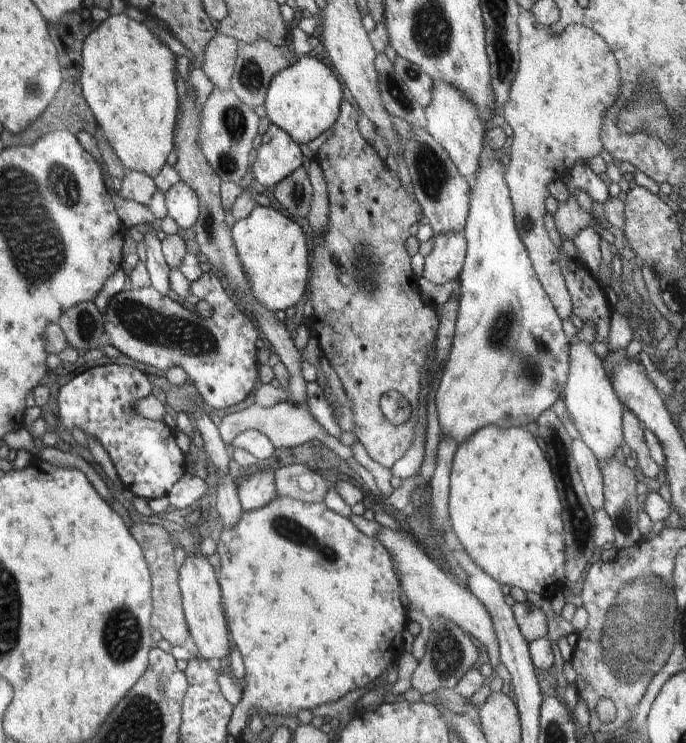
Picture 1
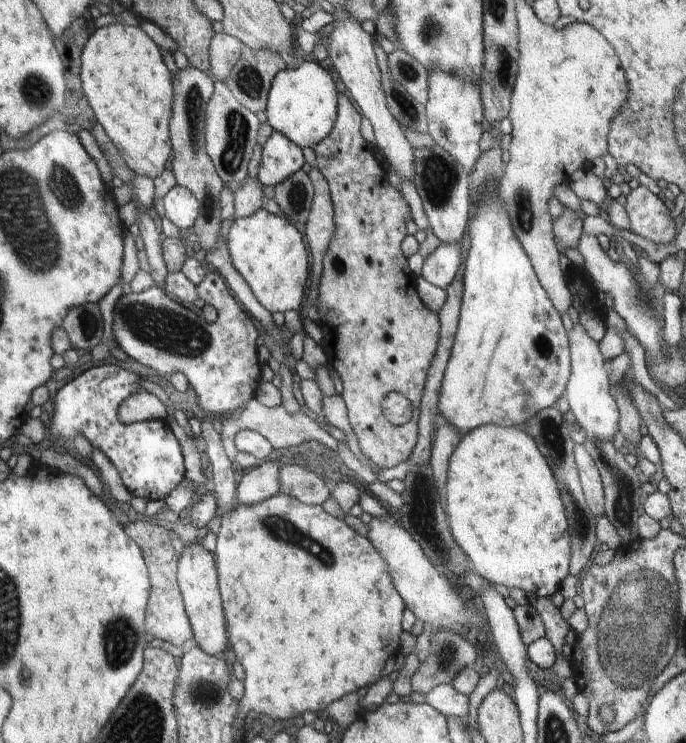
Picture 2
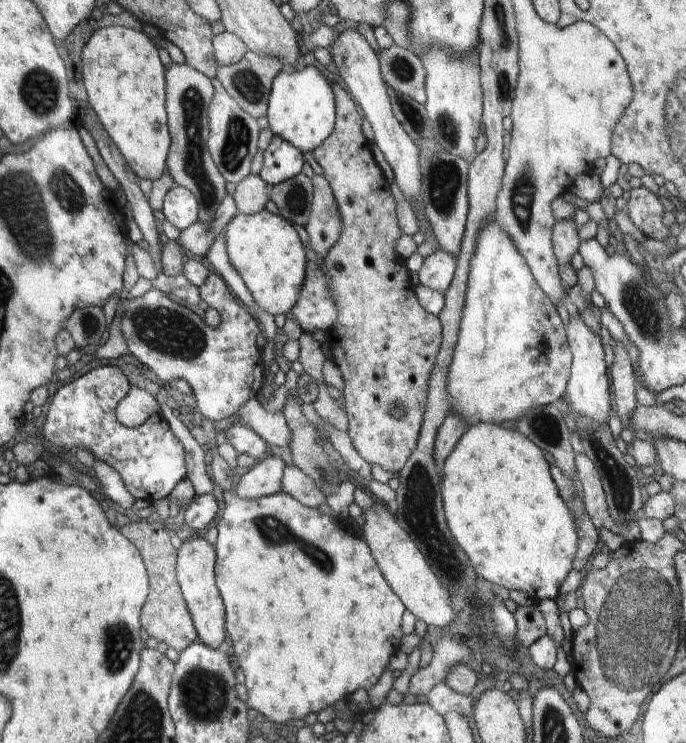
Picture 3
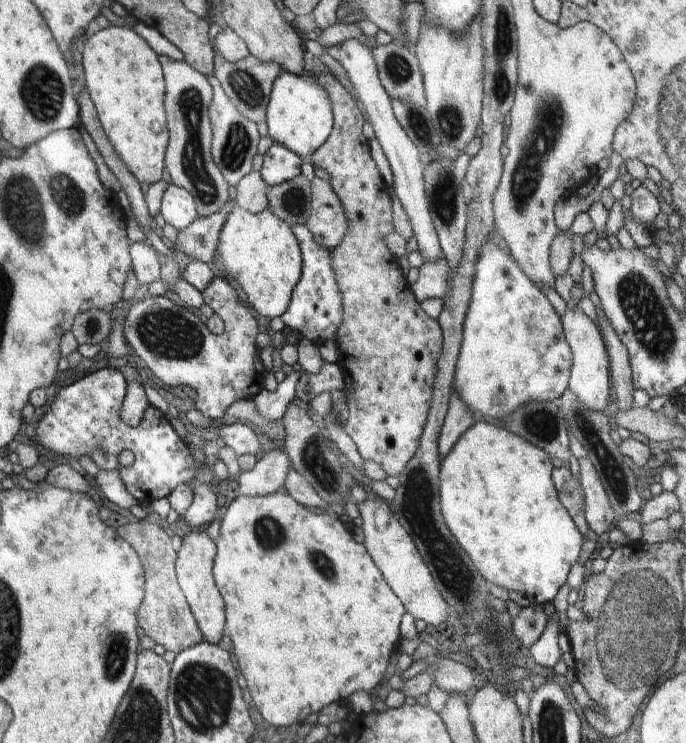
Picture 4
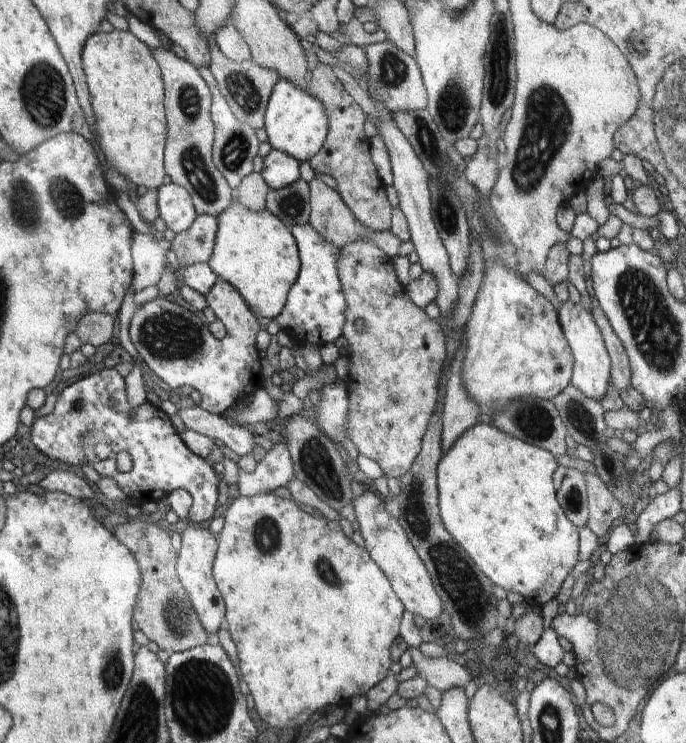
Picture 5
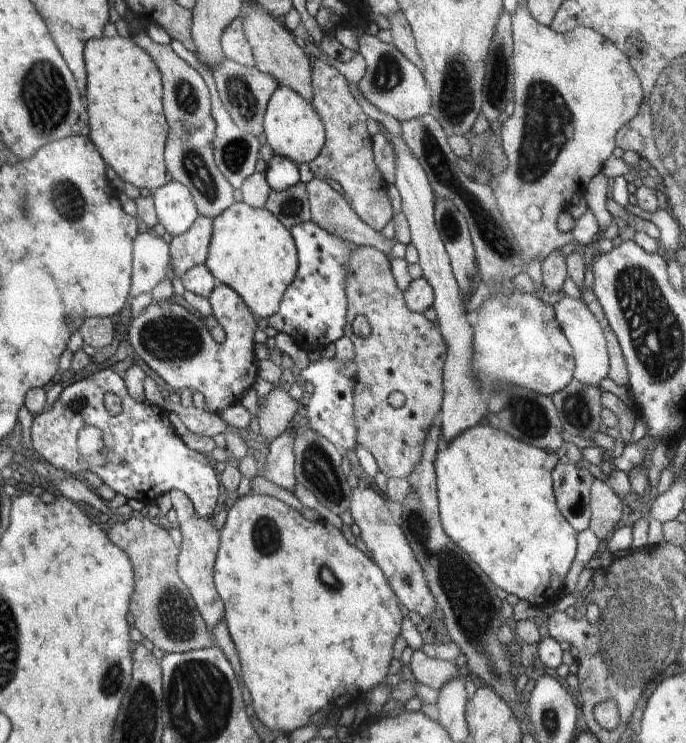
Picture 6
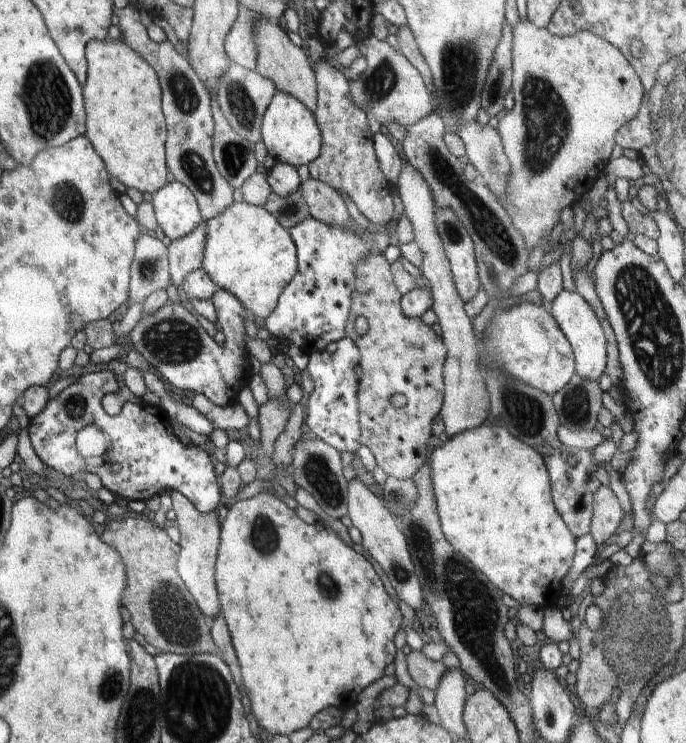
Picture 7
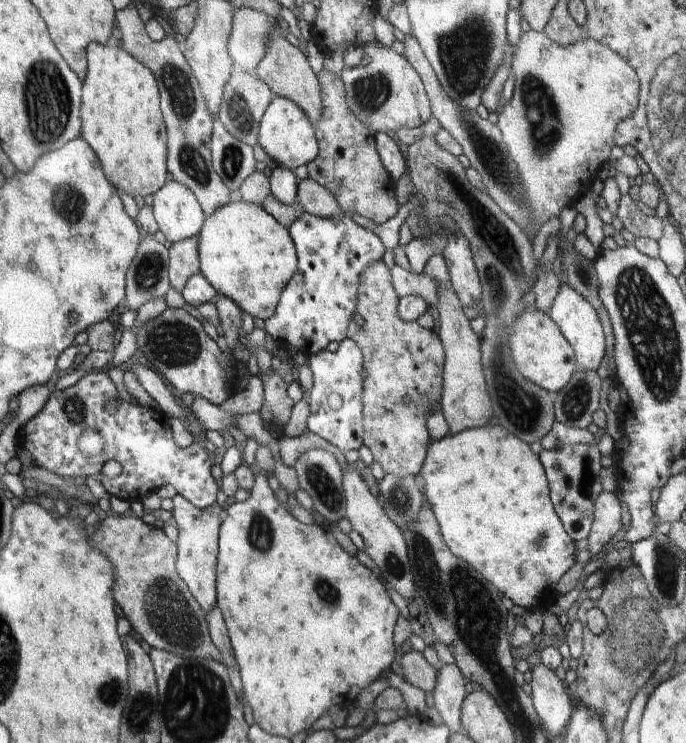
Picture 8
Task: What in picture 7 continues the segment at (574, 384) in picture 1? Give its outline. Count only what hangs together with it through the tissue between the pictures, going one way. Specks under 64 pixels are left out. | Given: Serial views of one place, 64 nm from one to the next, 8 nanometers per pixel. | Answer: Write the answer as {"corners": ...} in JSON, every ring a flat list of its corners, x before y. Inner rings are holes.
{"corners":[[563,290,551,302,550,314,568,339,575,356,575,369,581,377,598,380,607,365,607,338,597,314,578,292]]}

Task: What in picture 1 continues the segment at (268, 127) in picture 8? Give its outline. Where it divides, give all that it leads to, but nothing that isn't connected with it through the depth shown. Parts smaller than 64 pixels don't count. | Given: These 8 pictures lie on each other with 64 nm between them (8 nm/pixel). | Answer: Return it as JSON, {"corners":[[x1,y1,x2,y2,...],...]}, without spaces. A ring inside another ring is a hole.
{"corners":[[315,54,305,55,299,58,296,65,282,69,278,74,274,75,265,96,264,110,272,124,278,128,284,129,298,144,308,144,314,138,318,138,320,134,324,134,326,130,333,128,337,116,340,112,340,103,344,100,342,96,342,86,336,75,332,74,330,66,324,65]]}

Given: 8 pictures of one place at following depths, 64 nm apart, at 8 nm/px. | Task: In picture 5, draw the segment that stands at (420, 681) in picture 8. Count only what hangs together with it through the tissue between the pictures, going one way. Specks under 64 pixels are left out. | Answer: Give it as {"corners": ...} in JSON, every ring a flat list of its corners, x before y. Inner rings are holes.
{"corners":[[409,647,410,654,420,675,430,687,441,693,452,687,466,686,471,675,465,667,452,661,451,658,432,657,416,647]]}

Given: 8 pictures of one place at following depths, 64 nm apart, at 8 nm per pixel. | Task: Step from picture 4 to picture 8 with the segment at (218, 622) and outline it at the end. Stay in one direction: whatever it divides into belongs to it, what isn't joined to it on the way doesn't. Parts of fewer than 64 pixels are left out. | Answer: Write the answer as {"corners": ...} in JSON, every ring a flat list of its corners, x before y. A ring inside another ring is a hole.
{"corners":[[178,494,171,499,174,504,171,513,176,520,176,528,179,532,177,542,179,551,175,565,180,578,187,584,196,602,208,612,216,607,217,601,217,556,219,551,219,526,221,525,220,512,223,509,218,503,214,503,211,507,205,509,199,509]]}

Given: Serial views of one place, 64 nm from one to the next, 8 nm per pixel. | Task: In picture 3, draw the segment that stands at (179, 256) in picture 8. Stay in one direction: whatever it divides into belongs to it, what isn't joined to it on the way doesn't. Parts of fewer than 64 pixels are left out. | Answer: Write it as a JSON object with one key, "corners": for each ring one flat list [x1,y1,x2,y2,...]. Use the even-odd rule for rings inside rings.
{"corners":[[228,193,217,208,216,218,214,218,214,222,209,224,209,227,203,225,200,221,196,221,188,228,180,231,177,241,184,251,188,250,193,256,203,256,206,258,208,251,211,249,211,244,224,230,224,226,238,213,239,210,233,195]]}

